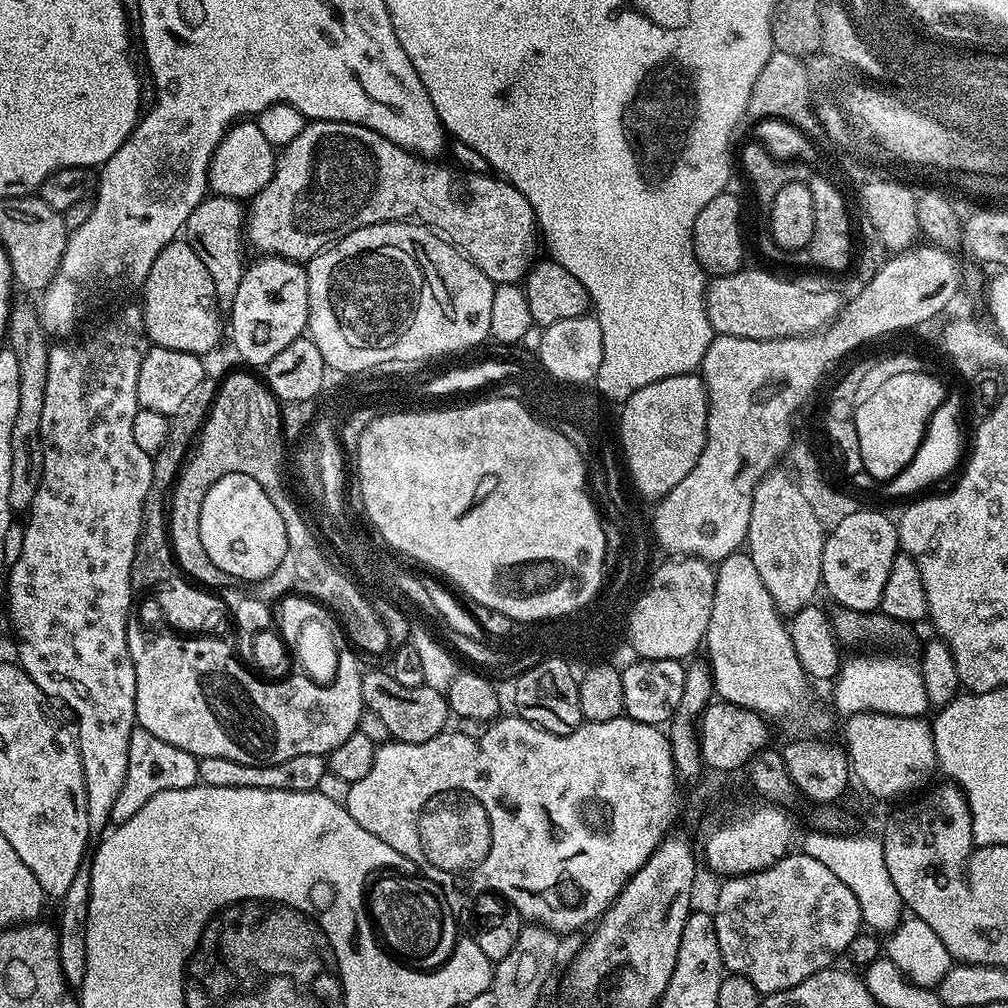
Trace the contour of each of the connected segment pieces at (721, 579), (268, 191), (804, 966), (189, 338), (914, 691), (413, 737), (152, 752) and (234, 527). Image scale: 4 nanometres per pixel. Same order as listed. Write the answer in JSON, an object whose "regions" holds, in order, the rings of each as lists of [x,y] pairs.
{"regions":[[[[747,551],[730,554],[715,565],[714,610],[710,610],[710,626],[704,635],[708,648],[706,663],[712,670],[712,687],[715,695],[725,704],[742,706],[774,722],[788,735],[788,738],[824,738],[832,728],[833,713],[823,708],[812,693],[813,681],[798,662],[797,651],[791,642],[789,625],[776,608],[766,582],[755,568]]],[[[329,120],[305,123],[298,138],[279,149],[270,182],[266,182],[264,189],[247,205],[247,243],[251,247],[253,244],[264,256],[307,262],[359,228],[371,224],[415,222],[439,232],[455,244],[475,262],[482,274],[486,274],[486,278],[492,280],[493,285],[519,285],[538,260],[538,229],[530,202],[526,202],[513,184],[495,174],[464,172],[436,163],[440,162],[408,152],[366,126]]],[[[790,852],[762,871],[725,879],[720,886],[713,920],[725,969],[733,975],[746,977],[764,996],[790,989],[810,974],[831,967],[835,956],[843,955],[849,942],[859,935],[863,923],[854,892],[822,862],[803,852]]],[[[177,238],[171,240],[154,258],[154,266],[150,266],[150,274],[146,282],[142,285],[144,300],[142,307],[144,309],[144,332],[148,335],[149,341],[157,348],[166,350],[182,350],[186,354],[207,357],[207,352],[212,352],[220,344],[220,331],[225,331],[226,324],[220,321],[220,311],[222,305],[216,297],[214,290],[214,278],[210,278],[210,270],[206,270],[206,265],[202,263],[202,258],[194,254],[194,250],[188,245],[187,239]]],[[[852,656],[843,661],[835,676],[837,713],[844,712],[845,717],[859,712],[884,712],[886,715],[923,717],[930,708],[926,698],[926,686],[922,686],[922,674],[915,663],[903,660],[900,656]]],[[[387,670],[363,673],[362,698],[365,709],[382,718],[391,739],[421,744],[430,742],[430,738],[434,738],[449,727],[450,709],[445,693],[425,686],[419,688],[402,686],[399,682],[394,682],[394,678]]],[[[136,727],[130,734],[130,754],[126,766],[126,782],[122,782],[122,791],[114,802],[111,823],[113,825],[122,822],[130,822],[154,794],[162,794],[162,790],[186,790],[200,783],[198,774],[199,759],[178,746],[170,746],[162,738],[154,738],[150,730]]],[[[242,473],[218,478],[218,482],[210,486],[206,502],[202,502],[200,529],[202,546],[206,546],[206,554],[210,554],[214,566],[218,566],[218,570],[226,570],[226,574],[230,574],[238,582],[255,582],[274,574],[287,550],[286,527],[277,507],[270,502],[266,490],[262,490],[262,486],[254,477]]]]}

